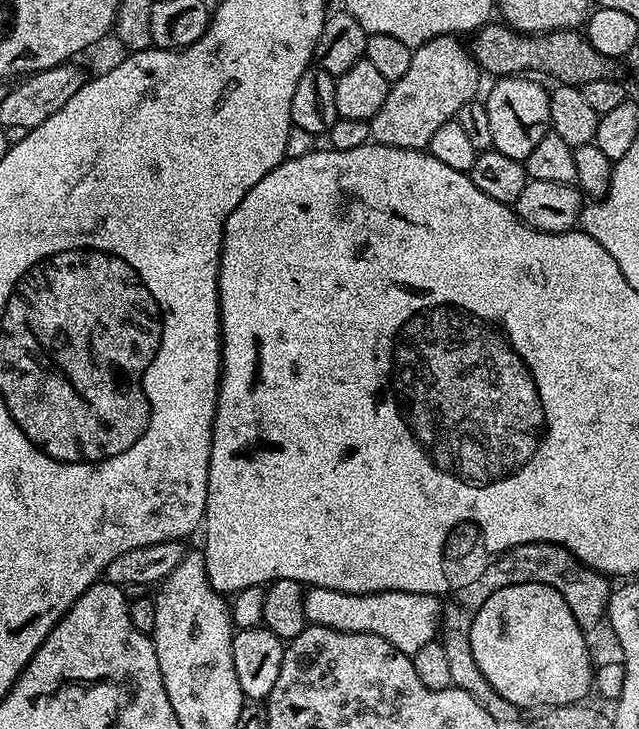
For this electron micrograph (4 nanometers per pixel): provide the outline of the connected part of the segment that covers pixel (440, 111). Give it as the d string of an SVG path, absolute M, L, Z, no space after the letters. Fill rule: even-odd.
M439 36L430 42L414 49L410 58L410 66L406 66L406 74L402 78L391 81L386 102L382 102L382 110L374 114L370 121L372 125L372 140L386 146L398 146L402 150L427 149L430 138L438 131L438 126L456 119L458 110L466 102L477 99L480 88L482 71L476 61L473 60L465 41L462 42L456 36Z

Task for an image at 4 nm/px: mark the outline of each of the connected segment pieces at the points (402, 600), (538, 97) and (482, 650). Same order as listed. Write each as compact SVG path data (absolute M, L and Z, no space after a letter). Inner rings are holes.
M312 586L305 591L304 597L309 624L326 626L343 632L378 634L378 638L386 638L386 642L390 642L398 651L411 657L420 651L422 646L435 641L441 631L440 596L409 592L375 592L359 596Z
M528 74L502 76L494 84L484 100L486 114L490 114L492 148L506 154L506 158L527 161L534 146L538 146L550 131L549 89L543 88L536 78Z
M526 581L522 582L521 585L508 585L504 589L496 590L494 594L490 595L490 598L486 599L482 608L478 610L478 616L474 618L474 624L470 631L470 642L478 670L485 676L486 682L490 683L494 691L504 697L508 703L514 700L520 704L560 703L561 701L571 704L578 698L584 700L588 696L587 692L591 693L594 688L594 665L584 641L584 634L585 631L575 621L574 614L571 613L571 608L567 605L563 594L559 593L553 586Z

